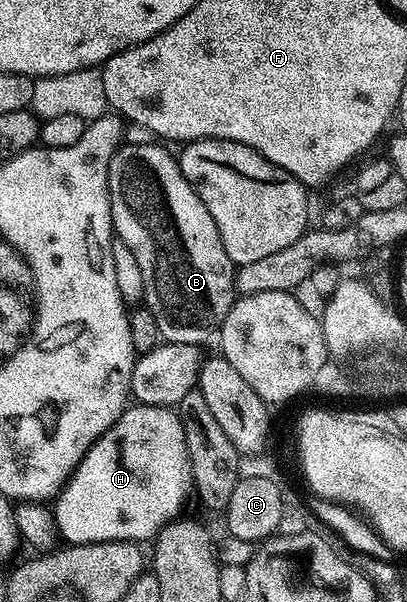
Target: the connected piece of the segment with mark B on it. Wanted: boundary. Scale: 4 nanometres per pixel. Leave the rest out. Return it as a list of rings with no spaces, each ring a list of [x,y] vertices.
[[[145,142],[139,143],[138,146],[122,145],[109,165],[109,199],[111,200],[113,233],[123,244],[127,244],[127,248],[131,248],[131,253],[135,255],[135,260],[139,263],[139,269],[143,271],[143,288],[145,289],[143,306],[155,318],[160,337],[165,342],[182,342],[183,344],[200,347],[201,342],[207,341],[212,334],[214,337],[220,331],[227,312],[233,307],[235,295],[237,294],[235,264],[229,259],[223,248],[223,240],[219,236],[219,228],[215,224],[211,212],[207,212],[203,200],[199,200],[199,196],[193,190],[193,185],[183,176],[180,161],[174,155],[172,158],[161,146],[148,146]]]

